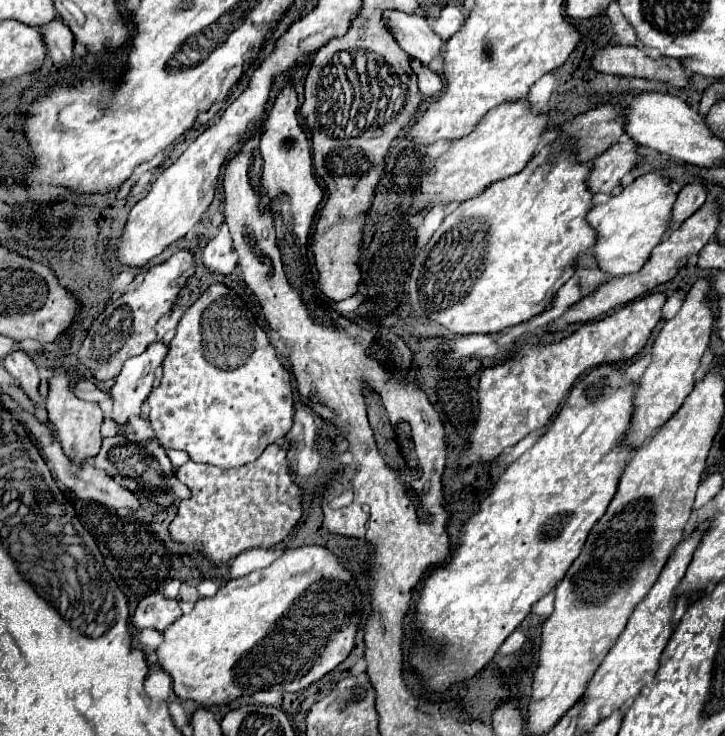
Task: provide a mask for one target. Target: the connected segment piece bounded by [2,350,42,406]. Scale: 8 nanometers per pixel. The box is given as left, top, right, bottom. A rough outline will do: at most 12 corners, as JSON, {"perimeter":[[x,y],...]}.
{"perimeter":[[22,350],[2,360],[24,394],[42,406],[38,368]]}

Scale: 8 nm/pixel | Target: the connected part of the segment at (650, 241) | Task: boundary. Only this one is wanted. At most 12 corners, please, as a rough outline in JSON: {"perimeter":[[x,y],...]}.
{"perimeter":[[636,178],[586,222],[608,276],[638,272],[666,236],[676,194]]}

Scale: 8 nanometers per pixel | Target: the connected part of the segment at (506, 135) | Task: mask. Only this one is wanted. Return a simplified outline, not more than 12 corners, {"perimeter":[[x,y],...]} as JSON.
{"perimeter":[[492,108],[420,176],[410,212],[518,174],[548,116]]}

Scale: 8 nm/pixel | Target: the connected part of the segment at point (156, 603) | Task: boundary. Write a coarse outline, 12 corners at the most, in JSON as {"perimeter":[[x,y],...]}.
{"perimeter":[[146,596],[132,616],[138,630],[164,630],[182,616],[178,600]]}

